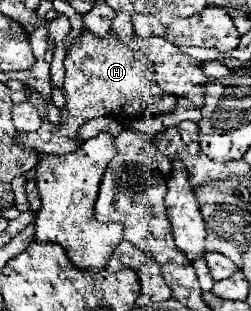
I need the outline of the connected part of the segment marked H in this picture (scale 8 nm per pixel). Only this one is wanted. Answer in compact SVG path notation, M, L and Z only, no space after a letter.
M82 30L80 36L66 50L64 68L66 68L66 76L64 76L62 92L64 92L66 106L60 110L62 122L52 124L48 120L42 120L42 126L36 132L18 132L16 134L16 144L20 148L30 148L30 150L36 150L38 154L68 154L68 152L76 152L80 148L82 140L78 140L78 130L90 118L106 116L106 118L114 118L116 122L122 122L122 120L146 120L146 118L152 118L156 114L168 114L168 112L176 110L176 100L178 98L172 96L172 94L160 92L160 86L158 86L158 82L154 78L152 62L148 62L142 56L140 50L128 48L116 36L116 32L110 32L106 36L96 36L96 34L88 32L88 30Z

